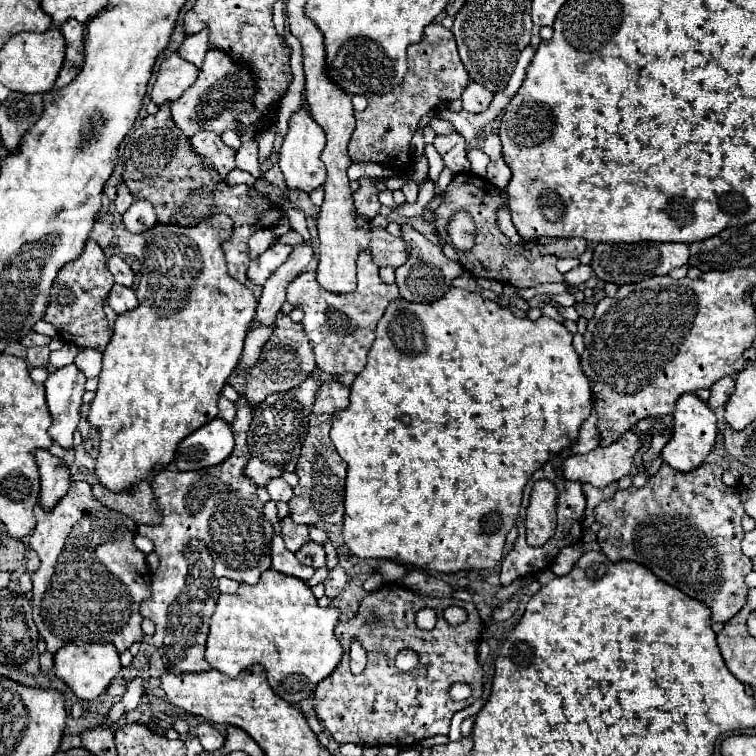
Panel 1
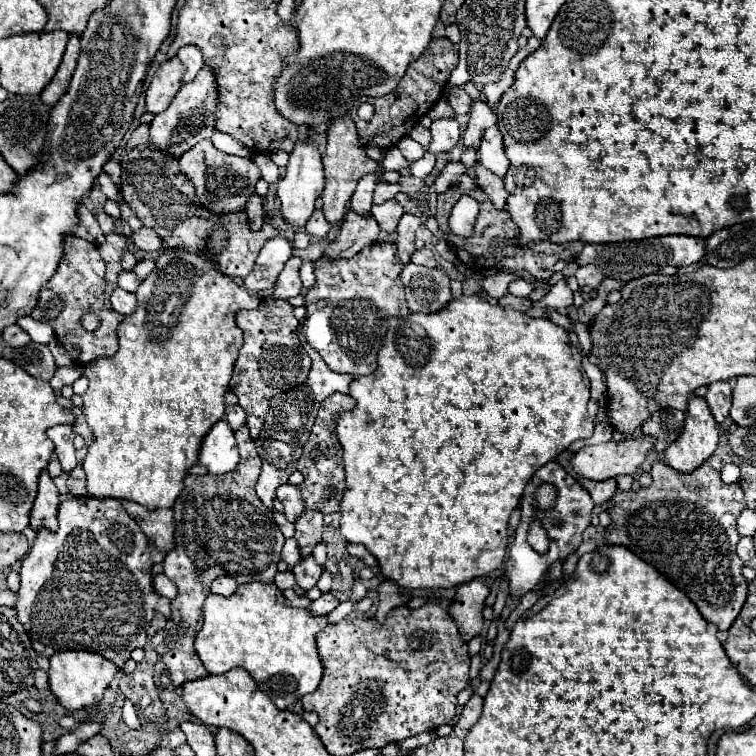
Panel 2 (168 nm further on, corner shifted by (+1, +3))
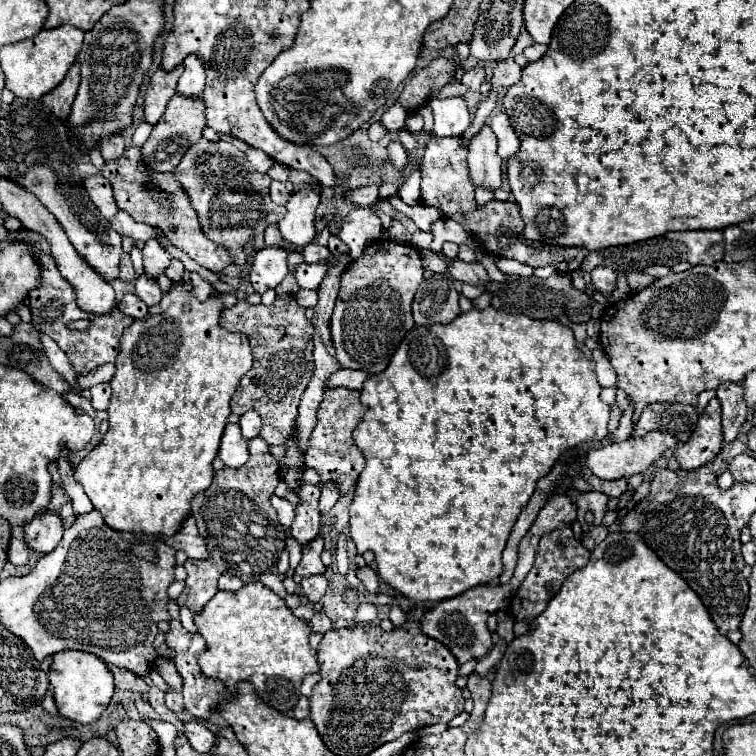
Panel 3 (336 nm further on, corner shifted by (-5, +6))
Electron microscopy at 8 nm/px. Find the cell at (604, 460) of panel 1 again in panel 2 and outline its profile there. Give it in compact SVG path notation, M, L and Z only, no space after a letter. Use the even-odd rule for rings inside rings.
M654 437L628 439L624 443L600 443L580 449L572 459L572 469L586 479L604 481L618 475L634 475L648 451L654 447Z

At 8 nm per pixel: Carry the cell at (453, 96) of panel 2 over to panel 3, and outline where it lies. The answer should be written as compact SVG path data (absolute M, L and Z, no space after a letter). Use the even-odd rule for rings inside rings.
M478 64L476 68L464 72L464 76L462 76L462 84L464 84L468 90L478 92L480 86L484 84L484 76L486 76L486 74L484 74L484 68Z

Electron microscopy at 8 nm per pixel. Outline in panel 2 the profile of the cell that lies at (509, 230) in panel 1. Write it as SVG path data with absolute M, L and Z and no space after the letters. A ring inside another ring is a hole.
M476 163L474 169L476 169L476 175L478 175L478 185L490 195L494 207L496 207L496 209L504 209L504 207L506 207L506 197L508 197L508 193L506 193L506 189L504 189L502 179L500 179L498 175L486 171L486 167L484 167L482 163Z

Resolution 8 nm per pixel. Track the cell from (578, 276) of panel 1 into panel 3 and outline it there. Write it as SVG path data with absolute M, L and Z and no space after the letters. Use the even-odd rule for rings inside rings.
M608 266L594 268L594 270L590 272L590 276L592 276L592 286L594 286L598 292L602 292L602 294L612 292L614 286L616 286L616 272L614 272L612 268L608 268Z

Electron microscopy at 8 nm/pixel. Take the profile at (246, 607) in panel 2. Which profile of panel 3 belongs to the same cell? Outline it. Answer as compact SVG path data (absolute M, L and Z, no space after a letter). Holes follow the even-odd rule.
M252 582L252 584L244 584L240 590L236 592L218 592L200 614L194 616L194 624L198 628L198 632L204 636L206 640L206 652L198 658L198 664L202 668L202 672L206 676L218 678L226 684L228 690L236 690L236 682L238 680L248 680L254 684L258 696L270 704L272 708L280 710L280 712L290 712L298 698L300 698L300 684L308 674L316 674L320 668L318 664L318 656L314 652L314 648L310 646L310 632L312 626L310 622L296 618L292 614L292 610L286 606L286 602L282 598L278 598L270 588L266 588L262 582Z

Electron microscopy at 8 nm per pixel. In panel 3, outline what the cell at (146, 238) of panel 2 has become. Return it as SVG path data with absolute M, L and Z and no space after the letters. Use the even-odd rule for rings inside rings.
M150 238L144 248L144 274L148 278L156 278L158 274L164 272L164 268L170 264L170 254L160 246L160 242L156 238Z

